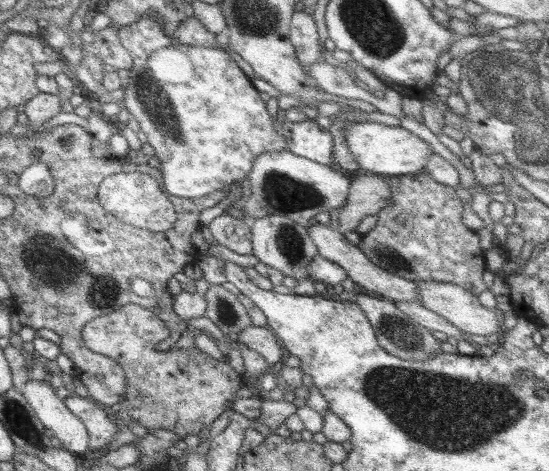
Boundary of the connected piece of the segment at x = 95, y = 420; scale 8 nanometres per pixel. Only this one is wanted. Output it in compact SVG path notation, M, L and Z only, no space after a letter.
M72 394L64 400L65 406L82 423L88 432L88 449L105 451L107 444L115 442L117 428L107 417L101 405L93 404L86 398Z

